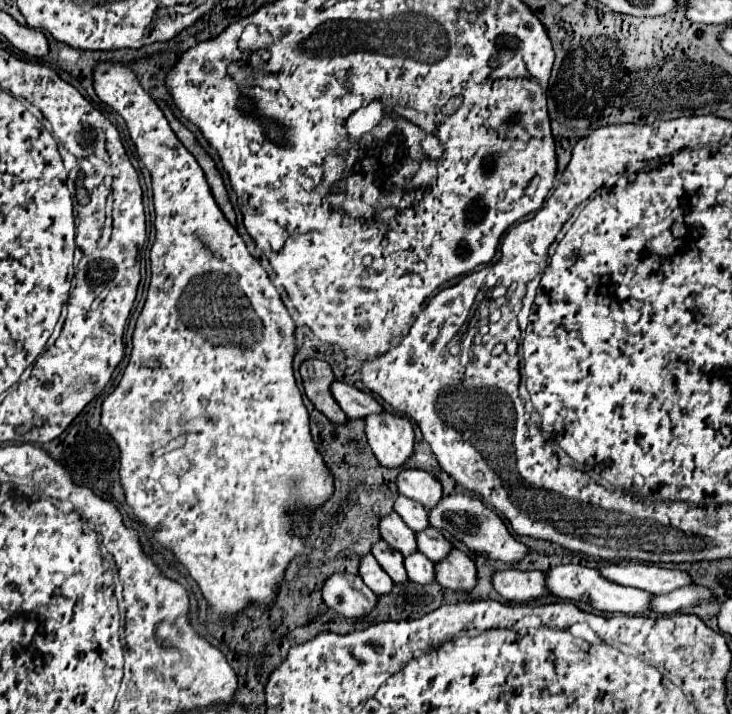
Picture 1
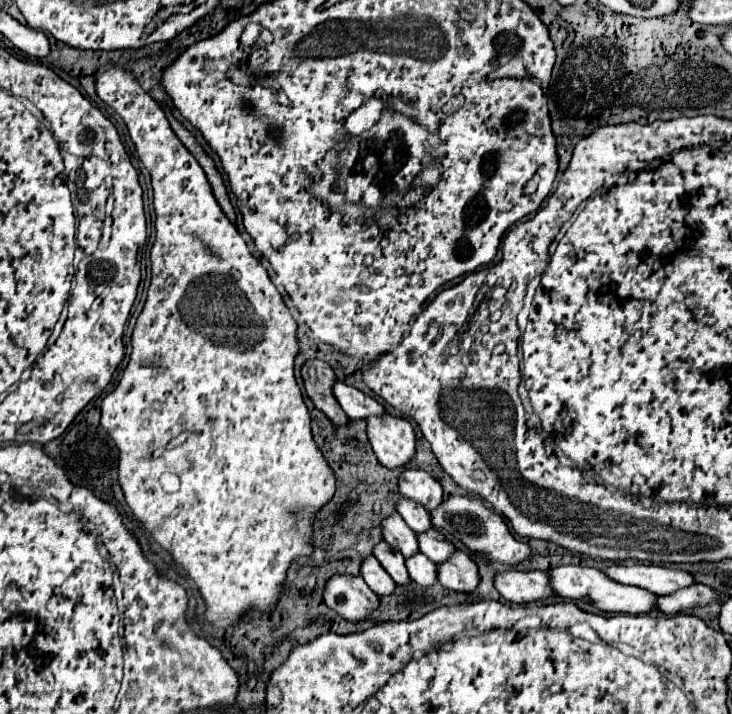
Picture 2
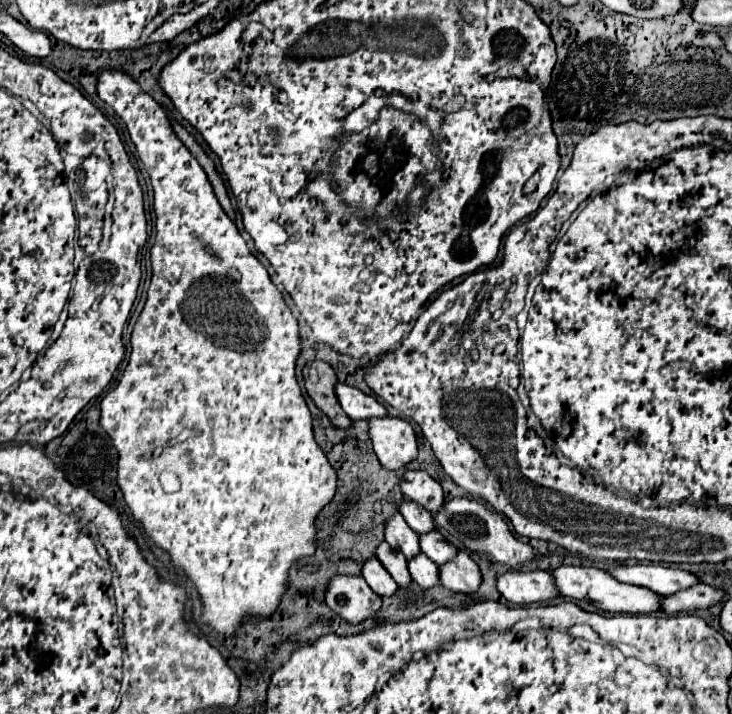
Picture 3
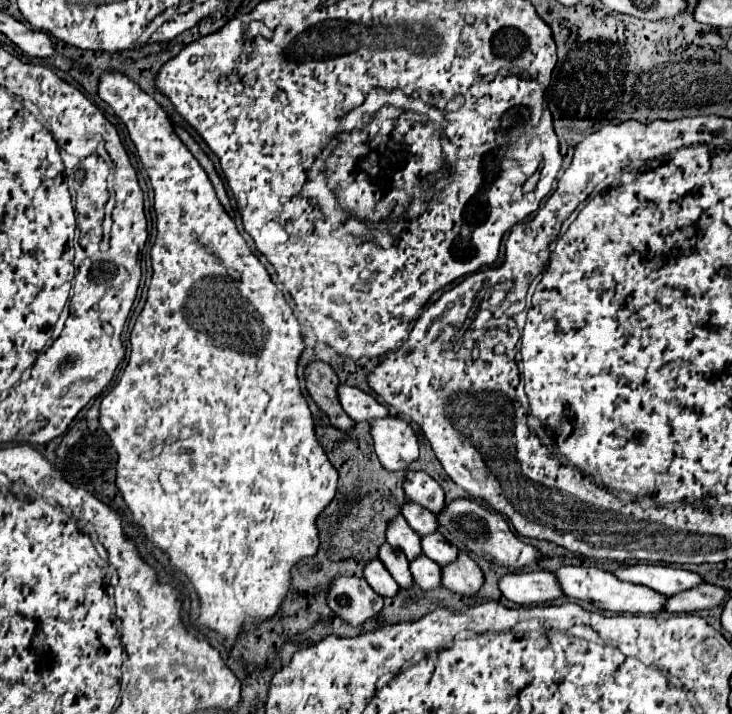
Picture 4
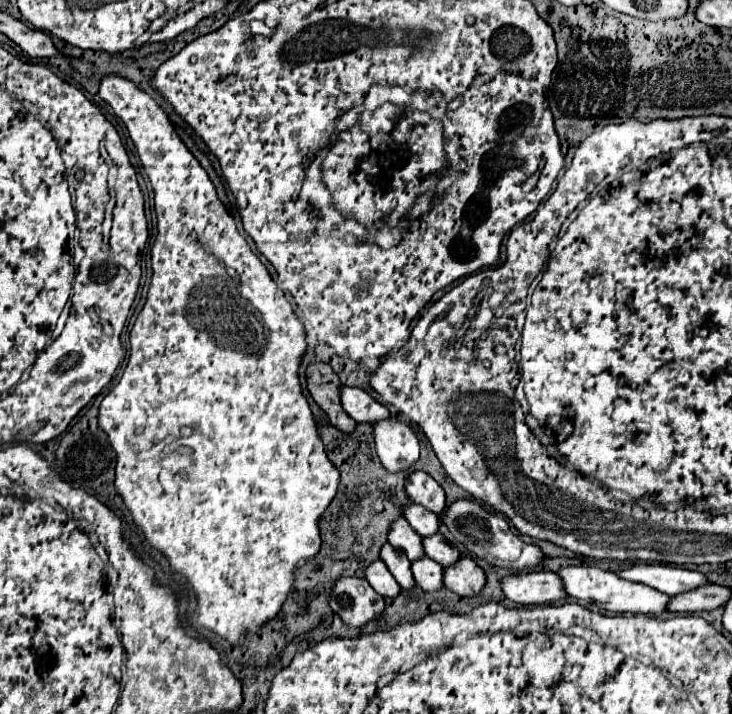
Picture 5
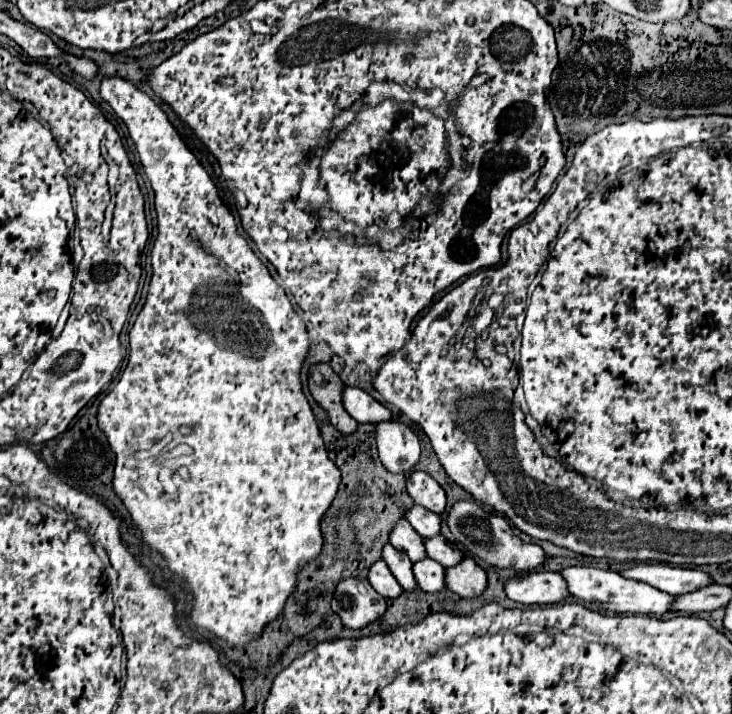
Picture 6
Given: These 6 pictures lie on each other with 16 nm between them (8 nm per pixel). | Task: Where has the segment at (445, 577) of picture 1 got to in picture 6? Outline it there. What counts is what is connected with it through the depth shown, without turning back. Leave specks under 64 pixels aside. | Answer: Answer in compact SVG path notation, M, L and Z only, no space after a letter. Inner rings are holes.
M466 556L458 566L446 570L448 590L460 598L480 596L488 586L488 576L482 566L478 566L470 556Z

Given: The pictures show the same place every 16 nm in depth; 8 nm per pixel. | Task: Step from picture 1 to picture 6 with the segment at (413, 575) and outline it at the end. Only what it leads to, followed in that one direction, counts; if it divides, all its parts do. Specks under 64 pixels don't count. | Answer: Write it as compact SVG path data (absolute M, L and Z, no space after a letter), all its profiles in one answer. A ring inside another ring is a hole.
M420 560L414 564L414 576L420 588L424 592L440 592L440 588L446 588L444 584L444 566L436 564L436 560Z

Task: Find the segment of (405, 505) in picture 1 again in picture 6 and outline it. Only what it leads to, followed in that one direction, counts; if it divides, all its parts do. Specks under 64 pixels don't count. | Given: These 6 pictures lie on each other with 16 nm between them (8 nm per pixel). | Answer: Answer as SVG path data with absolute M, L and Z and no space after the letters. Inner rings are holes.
M412 506L406 514L408 522L414 526L414 530L422 536L422 538L428 538L428 536L438 536L440 534L440 526L442 526L442 520L438 514L434 512L428 512L426 508L420 508L420 506Z

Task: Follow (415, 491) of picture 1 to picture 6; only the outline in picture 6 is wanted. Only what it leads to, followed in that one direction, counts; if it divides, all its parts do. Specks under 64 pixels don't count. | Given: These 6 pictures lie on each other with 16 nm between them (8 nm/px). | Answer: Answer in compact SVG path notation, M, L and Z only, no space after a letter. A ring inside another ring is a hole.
M420 470L412 472L406 490L412 496L414 504L420 504L436 514L442 514L446 510L446 492L442 490L442 486L438 486L438 482L430 474Z

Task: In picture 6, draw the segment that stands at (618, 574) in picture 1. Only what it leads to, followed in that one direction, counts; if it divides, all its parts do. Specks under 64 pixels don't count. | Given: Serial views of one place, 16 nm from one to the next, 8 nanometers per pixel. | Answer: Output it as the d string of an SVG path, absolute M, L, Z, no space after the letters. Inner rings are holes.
M636 564L620 574L632 580L642 580L672 596L696 592L704 586L714 584L712 576L708 576L702 570L696 570L696 568L692 570L692 568L682 568L672 564Z

